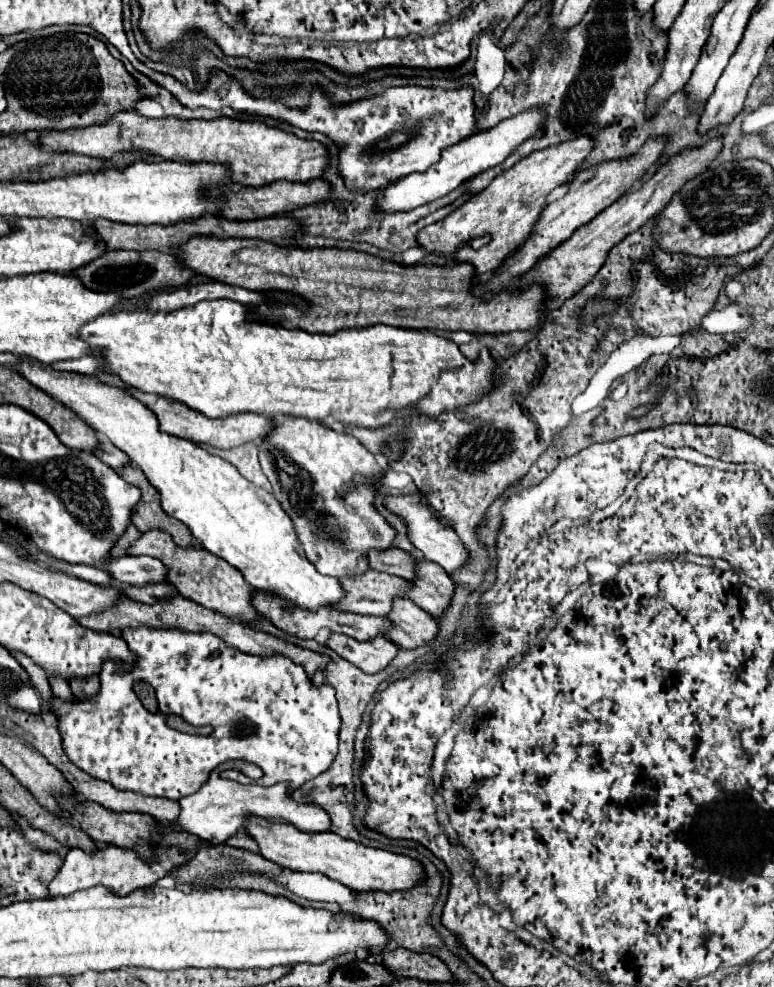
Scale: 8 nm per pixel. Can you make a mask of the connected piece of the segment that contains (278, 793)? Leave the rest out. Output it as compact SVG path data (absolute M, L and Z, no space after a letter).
M242 760L227 761L218 766L210 775L210 781L204 783L204 787L198 793L186 795L180 799L180 817L178 817L178 825L174 829L178 831L188 831L192 835L198 835L204 841L210 843L224 843L226 839L230 839L232 835L236 835L240 829L244 829L244 825L250 821L250 817L262 817L262 819L282 819L288 821L292 825L296 825L300 831L312 833L312 831L332 831L332 821L330 815L324 807L316 805L316 803L300 803L292 797L292 793L288 791L286 783L278 783L272 787L262 787L262 785L240 785L236 781L228 781L220 777L221 771L235 768L253 781L262 776L261 769Z

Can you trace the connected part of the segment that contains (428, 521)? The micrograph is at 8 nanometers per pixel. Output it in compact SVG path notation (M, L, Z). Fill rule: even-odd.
M406 495L406 497L386 497L386 507L390 511L394 511L396 515L400 515L406 523L408 523L408 535L410 541L414 543L416 549L420 549L424 553L424 557L432 563L438 563L440 567L444 567L448 573L458 571L460 567L464 567L470 559L470 551L464 547L462 539L456 535L456 531L452 531L450 527L442 525L438 519L434 519L426 507L426 499L416 497L416 495Z

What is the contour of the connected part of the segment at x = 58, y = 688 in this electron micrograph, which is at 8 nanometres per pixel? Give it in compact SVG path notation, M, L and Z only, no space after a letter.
M50 679L50 687L54 691L54 695L62 701L74 701L74 695L72 695L72 689L68 683L64 683L62 679Z

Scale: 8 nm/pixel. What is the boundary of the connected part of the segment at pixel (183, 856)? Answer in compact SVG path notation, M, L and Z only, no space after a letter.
M108 845L96 855L88 855L76 847L72 847L64 859L64 865L60 867L58 875L52 879L48 885L48 897L66 897L74 891L80 889L90 889L96 885L104 885L106 889L114 891L116 895L128 895L136 889L154 885L158 879L162 879L168 871L172 871L176 865L186 863L194 853L182 853L178 849L156 849L156 861L154 863L144 863L134 851L124 851L118 849L116 845Z

